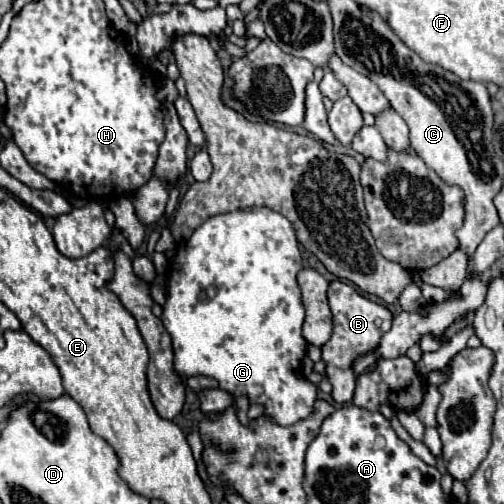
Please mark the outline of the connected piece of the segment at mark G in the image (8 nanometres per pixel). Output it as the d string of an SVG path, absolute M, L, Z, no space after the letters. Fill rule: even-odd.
M253 207L253 209L237 209L237 211L231 211L231 213L209 217L201 227L197 227L193 231L189 241L179 245L177 255L171 259L169 269L167 269L167 301L163 305L161 321L167 329L167 333L173 339L173 351L175 351L173 369L175 369L175 373L183 379L193 377L193 375L209 375L211 379L217 379L219 387L233 395L233 407L237 407L235 399L245 395L249 399L249 405L261 405L263 415L269 417L277 425L287 427L287 425L293 425L301 419L309 419L313 415L313 407L315 407L315 401L317 401L317 385L307 381L299 371L301 361L307 355L307 341L301 333L301 327L303 327L303 321L305 321L305 307L303 307L301 289L299 289L299 283L297 283L297 273L301 269L303 269L303 263L301 263L301 251L299 251L295 229L281 213L277 213L269 207Z

